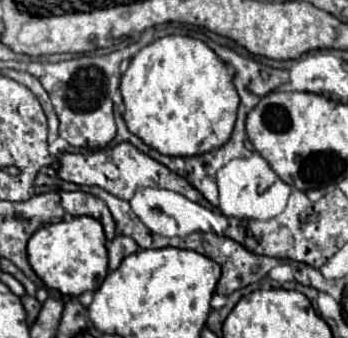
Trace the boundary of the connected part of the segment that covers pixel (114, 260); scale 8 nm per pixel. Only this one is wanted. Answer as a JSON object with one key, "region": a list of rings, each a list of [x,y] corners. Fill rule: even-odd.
{"region":[[[117,236],[113,242],[109,242],[109,270],[113,272],[121,260],[133,252],[137,252],[139,246],[129,236]]]}

